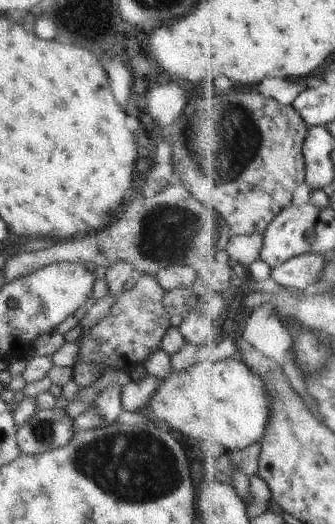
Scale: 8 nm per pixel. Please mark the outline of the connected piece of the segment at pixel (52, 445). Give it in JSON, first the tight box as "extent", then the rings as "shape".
{"extent":[16,409,74,454],"shape":[[[39,409],[16,429],[18,447],[23,454],[39,454],[69,444],[74,435],[74,419],[66,409]]]}

